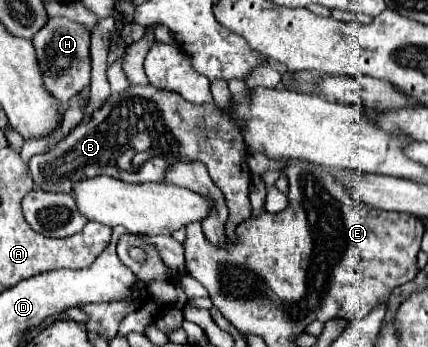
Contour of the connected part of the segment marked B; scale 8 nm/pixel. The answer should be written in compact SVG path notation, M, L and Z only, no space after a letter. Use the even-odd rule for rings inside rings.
M133 84L121 94L111 94L99 110L93 110L87 120L77 124L47 152L35 154L29 170L37 188L71 194L75 182L103 174L131 184L159 182L171 162L187 158L199 158L207 166L211 180L221 188L229 208L227 236L235 240L235 228L253 214L249 199L251 172L239 128L213 102L195 106L179 94L153 84ZM151 134L155 134L155 140Z

